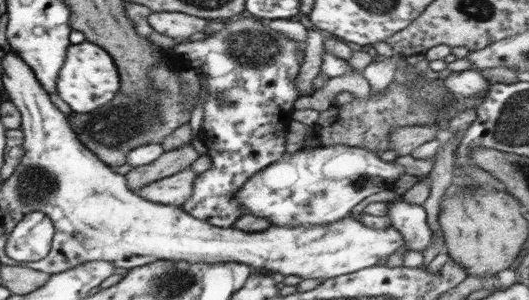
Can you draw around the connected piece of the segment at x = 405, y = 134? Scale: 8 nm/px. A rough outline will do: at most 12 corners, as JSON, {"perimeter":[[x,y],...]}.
{"perimeter":[[402,126],[390,132],[390,150],[410,155],[436,140],[438,126]]}

